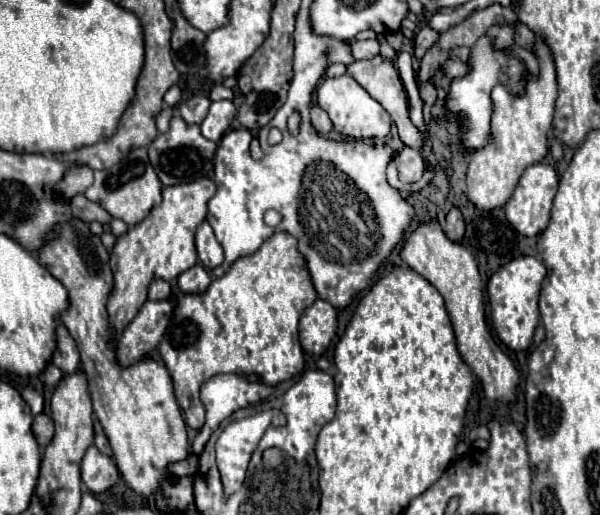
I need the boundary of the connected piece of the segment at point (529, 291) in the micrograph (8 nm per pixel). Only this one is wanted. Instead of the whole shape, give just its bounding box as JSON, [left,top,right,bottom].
[487,257,547,351]

